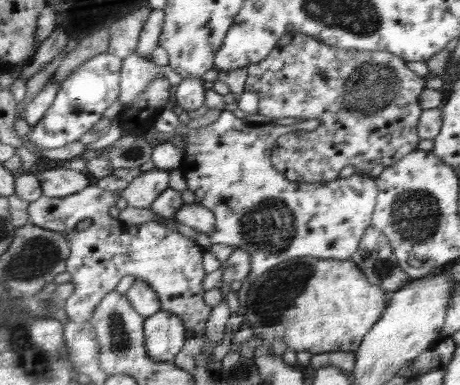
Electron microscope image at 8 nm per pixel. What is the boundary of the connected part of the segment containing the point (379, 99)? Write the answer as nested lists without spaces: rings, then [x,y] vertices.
[[[290,32],[282,36],[282,44],[274,48],[270,60],[246,67],[247,78],[244,90],[256,92],[262,115],[276,117],[281,122],[308,118],[306,114],[326,114],[326,120],[312,132],[292,132],[277,139],[273,148],[272,163],[278,171],[286,172],[290,181],[298,183],[329,183],[339,177],[339,172],[351,164],[356,172],[368,174],[376,164],[388,167],[422,148],[422,137],[418,136],[418,124],[424,110],[420,96],[424,92],[424,78],[406,68],[406,62],[388,51],[344,50],[334,48],[306,36],[302,32]]]

